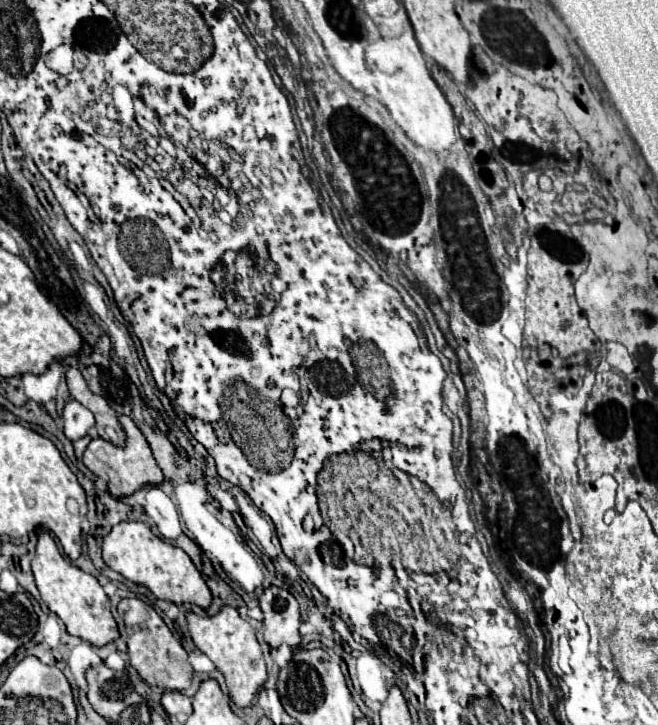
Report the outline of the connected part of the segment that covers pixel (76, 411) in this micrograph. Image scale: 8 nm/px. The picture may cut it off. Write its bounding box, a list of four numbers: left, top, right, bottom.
[63,400,95,440]

